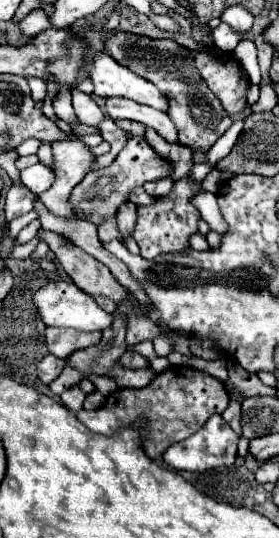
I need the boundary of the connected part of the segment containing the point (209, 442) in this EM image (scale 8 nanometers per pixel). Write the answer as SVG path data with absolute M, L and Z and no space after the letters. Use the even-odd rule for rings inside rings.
M215 415L215 417L209 417L203 429L199 429L195 435L171 445L163 453L163 461L173 469L183 469L183 471L207 471L219 465L233 465L237 457L237 439L239 437L229 427L229 423L225 423L221 415Z

